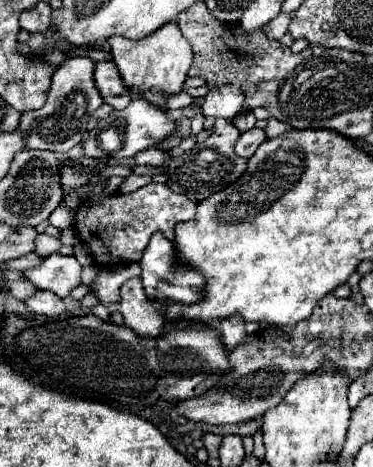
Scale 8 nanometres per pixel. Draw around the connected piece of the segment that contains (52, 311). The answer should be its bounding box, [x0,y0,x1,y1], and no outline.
[22,290,66,316]

